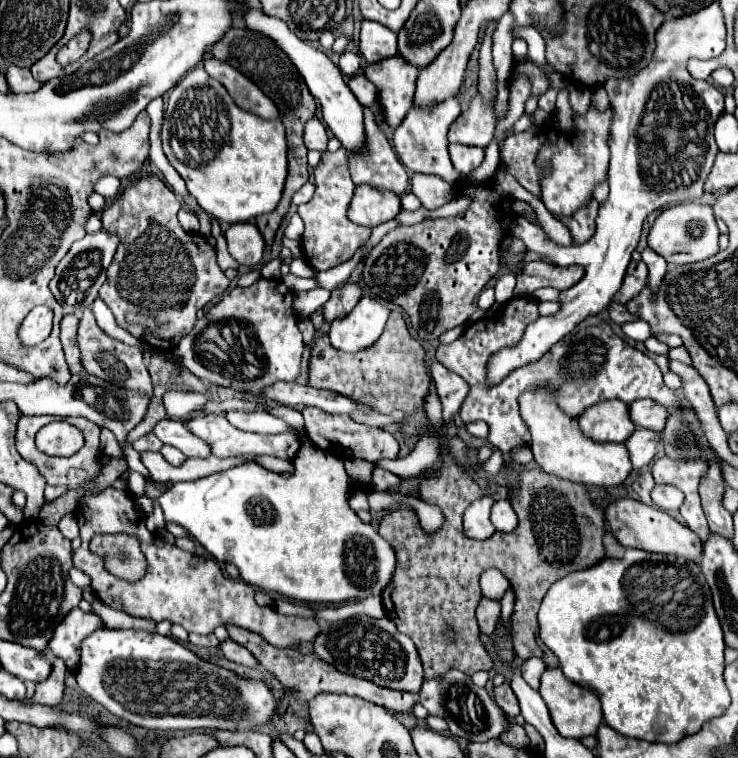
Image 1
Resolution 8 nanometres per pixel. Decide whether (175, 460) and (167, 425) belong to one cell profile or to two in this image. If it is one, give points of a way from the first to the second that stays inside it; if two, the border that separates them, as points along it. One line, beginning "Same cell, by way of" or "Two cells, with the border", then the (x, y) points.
Two cells, with the border (163, 445), (173, 446), (174, 448), (181, 450), (187, 456), (187, 458)

